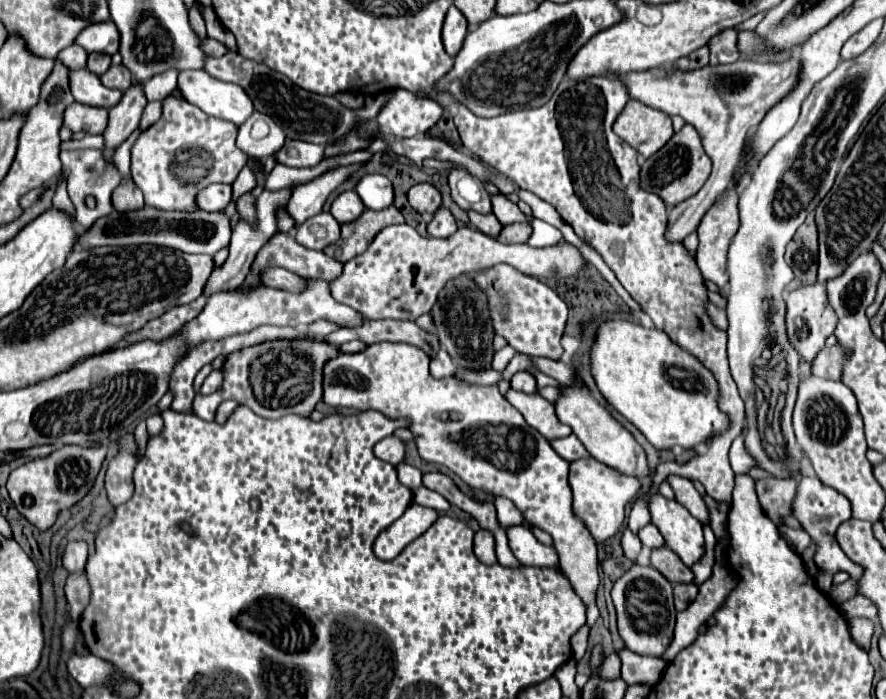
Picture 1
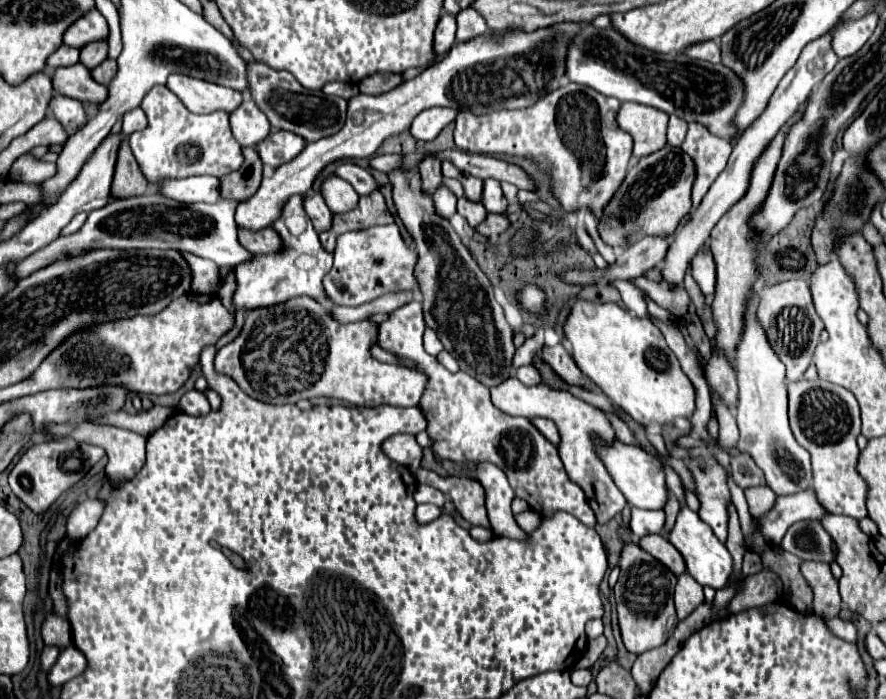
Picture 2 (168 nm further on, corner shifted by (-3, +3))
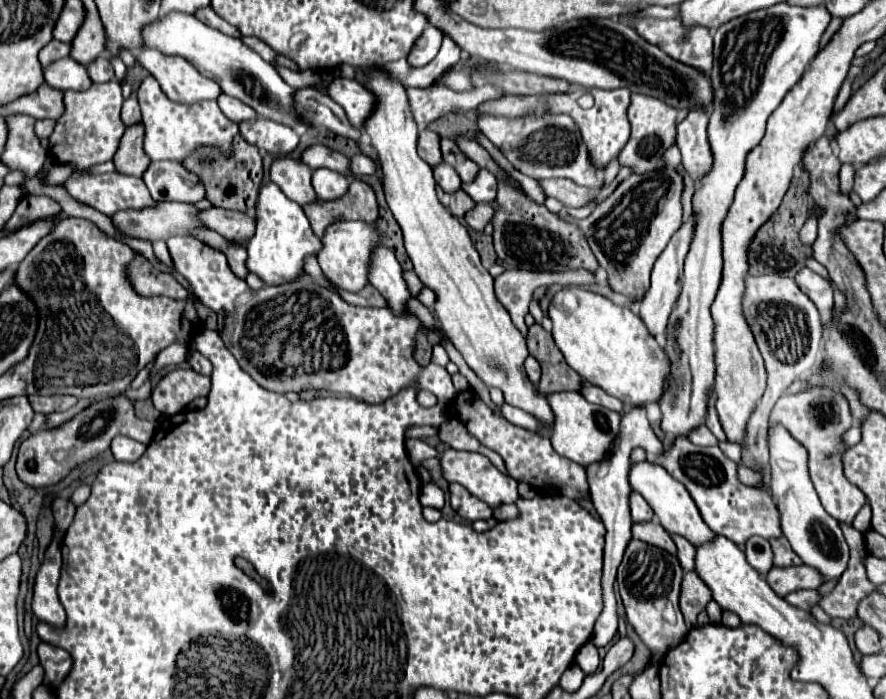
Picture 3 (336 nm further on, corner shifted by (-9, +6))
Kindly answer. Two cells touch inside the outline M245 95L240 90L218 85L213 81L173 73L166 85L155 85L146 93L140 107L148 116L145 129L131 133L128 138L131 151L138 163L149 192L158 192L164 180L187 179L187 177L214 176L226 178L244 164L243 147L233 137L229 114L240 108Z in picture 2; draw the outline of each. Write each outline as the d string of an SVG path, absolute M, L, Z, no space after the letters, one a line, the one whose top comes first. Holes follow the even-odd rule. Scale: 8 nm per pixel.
M181 73L168 76L166 88L172 90L191 113L197 114L217 111L231 114L245 98L240 90Z
M166 85L152 87L140 107L148 116L148 125L126 138L139 169L148 182L149 192L158 192L164 180L197 176L226 178L244 164L243 147L233 137L229 113L191 113Z

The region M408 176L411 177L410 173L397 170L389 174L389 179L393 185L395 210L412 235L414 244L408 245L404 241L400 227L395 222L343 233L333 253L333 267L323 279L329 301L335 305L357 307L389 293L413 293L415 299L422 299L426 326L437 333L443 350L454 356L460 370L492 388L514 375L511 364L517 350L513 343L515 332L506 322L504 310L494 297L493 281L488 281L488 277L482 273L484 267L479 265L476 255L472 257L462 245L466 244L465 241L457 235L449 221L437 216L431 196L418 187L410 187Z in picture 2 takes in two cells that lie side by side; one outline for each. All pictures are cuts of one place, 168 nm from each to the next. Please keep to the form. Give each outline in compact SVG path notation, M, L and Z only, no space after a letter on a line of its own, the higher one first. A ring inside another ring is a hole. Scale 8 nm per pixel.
M404 170L392 171L389 179L393 185L393 201L398 217L412 235L417 252L419 253L418 278L422 286L423 317L426 326L437 333L443 350L452 354L460 366L460 370L468 373L480 383L492 388L514 375L511 364L517 350L513 343L514 331L510 327L500 303L494 297L493 281L482 273L484 267L479 265L476 255L472 257L470 251L462 244L466 244L454 231L447 219L436 214L433 200L430 195L420 188L412 189L408 183L410 173Z
M395 222L343 233L333 253L333 267L323 283L330 303L335 305L363 305L389 293L411 292L420 299L422 286L418 278L419 253L415 244L408 245Z

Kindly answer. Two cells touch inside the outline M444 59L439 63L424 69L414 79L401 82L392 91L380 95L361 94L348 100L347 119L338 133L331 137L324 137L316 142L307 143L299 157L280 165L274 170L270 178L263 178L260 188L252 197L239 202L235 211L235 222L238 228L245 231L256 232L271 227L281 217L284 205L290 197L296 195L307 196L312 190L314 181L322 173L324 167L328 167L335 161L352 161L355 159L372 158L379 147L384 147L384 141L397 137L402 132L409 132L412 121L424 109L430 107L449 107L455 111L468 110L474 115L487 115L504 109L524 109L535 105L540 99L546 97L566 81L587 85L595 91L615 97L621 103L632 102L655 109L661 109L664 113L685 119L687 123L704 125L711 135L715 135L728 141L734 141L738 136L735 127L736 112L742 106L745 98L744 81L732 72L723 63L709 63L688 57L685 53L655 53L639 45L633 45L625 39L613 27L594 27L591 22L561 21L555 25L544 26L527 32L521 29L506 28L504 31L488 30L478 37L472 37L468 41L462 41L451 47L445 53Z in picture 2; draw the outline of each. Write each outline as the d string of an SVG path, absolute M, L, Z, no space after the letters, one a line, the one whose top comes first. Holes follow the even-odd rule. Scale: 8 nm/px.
M561 21L555 25L544 26L527 32L521 29L506 28L504 31L488 30L478 37L472 37L468 41L462 41L451 47L445 53L444 59L439 63L424 69L420 75L414 79L401 82L392 91L381 93L380 95L361 94L348 100L347 119L344 126L338 133L331 137L324 137L316 142L307 143L299 157L292 161L280 165L274 170L270 178L263 178L260 188L253 193L252 197L239 202L235 211L235 222L238 228L245 231L256 232L267 227L271 227L281 217L284 205L290 197L296 195L307 196L312 190L314 181L322 173L324 167L328 167L335 161L352 161L355 159L372 158L379 147L384 147L384 141L397 137L402 132L409 132L412 121L424 109L430 107L449 107L455 111L468 110L474 115L487 115L504 109L524 109L535 105L540 99L552 93L566 79L568 50L576 36L583 32L583 22Z
M583 22L583 32L575 37L568 50L566 81L587 85L607 97L615 97L621 103L647 105L647 107L661 109L669 116L673 113L685 119L687 123L704 125L711 135L728 141L734 141L734 138L738 136L735 117L745 98L745 86L736 72L732 72L732 69L721 62L714 64L692 59L683 52L662 54L633 45L613 27L600 29L600 27L594 27L591 22Z

